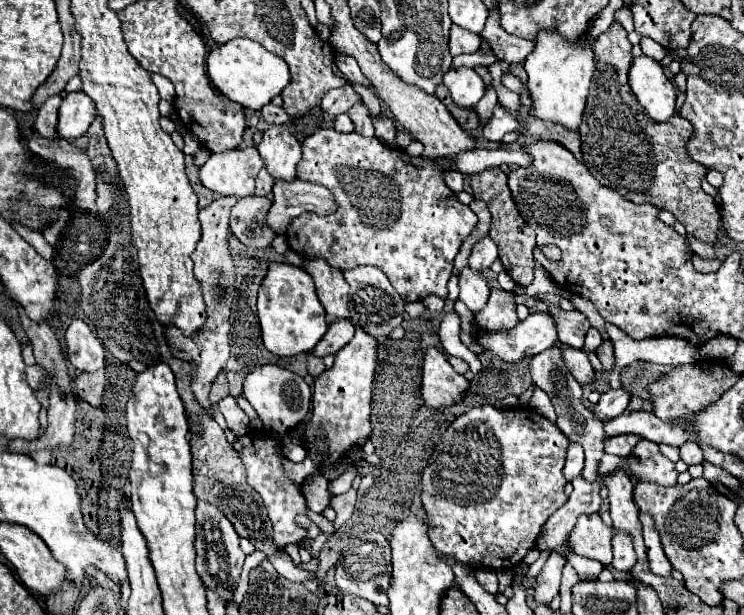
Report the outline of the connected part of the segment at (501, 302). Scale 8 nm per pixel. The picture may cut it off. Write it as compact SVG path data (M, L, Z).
M492 288L488 304L474 314L476 318L476 334L484 332L500 332L514 328L520 320L516 316L516 302L514 294L506 290Z

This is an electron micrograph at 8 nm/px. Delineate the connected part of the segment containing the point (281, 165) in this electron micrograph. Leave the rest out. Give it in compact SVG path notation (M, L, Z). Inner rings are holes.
M270 126L258 144L260 156L274 178L292 180L296 176L296 162L300 160L300 142L286 126Z

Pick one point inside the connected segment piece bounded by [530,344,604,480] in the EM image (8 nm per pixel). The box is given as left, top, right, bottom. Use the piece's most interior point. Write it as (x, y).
(548, 370)

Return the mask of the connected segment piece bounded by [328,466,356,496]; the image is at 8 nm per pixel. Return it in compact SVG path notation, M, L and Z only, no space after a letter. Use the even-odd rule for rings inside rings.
M350 466L342 476L338 476L336 480L332 480L332 482L330 482L328 492L330 492L332 496L344 494L346 490L350 490L350 486L352 486L352 480L354 480L354 478L356 478L356 470Z

